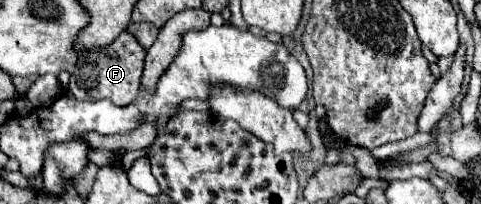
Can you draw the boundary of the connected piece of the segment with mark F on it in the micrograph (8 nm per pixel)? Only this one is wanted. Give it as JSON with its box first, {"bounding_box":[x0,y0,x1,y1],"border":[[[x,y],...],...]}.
{"bounding_box":[69,29,145,107],"border":[[[126,29],[109,45],[101,51],[89,51],[85,57],[79,59],[75,69],[71,71],[69,93],[79,101],[99,101],[99,99],[113,99],[115,105],[125,107],[139,95],[139,81],[143,73],[145,49],[139,41]]]}

